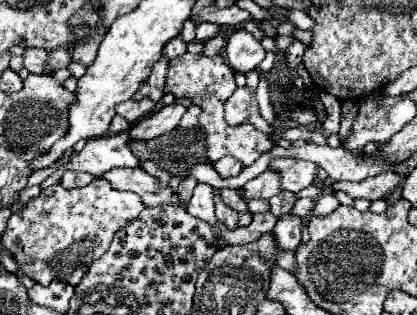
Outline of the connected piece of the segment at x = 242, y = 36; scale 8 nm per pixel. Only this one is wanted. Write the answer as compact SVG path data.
M240 29L226 43L226 59L236 73L246 73L258 67L264 59L264 49L248 31Z

